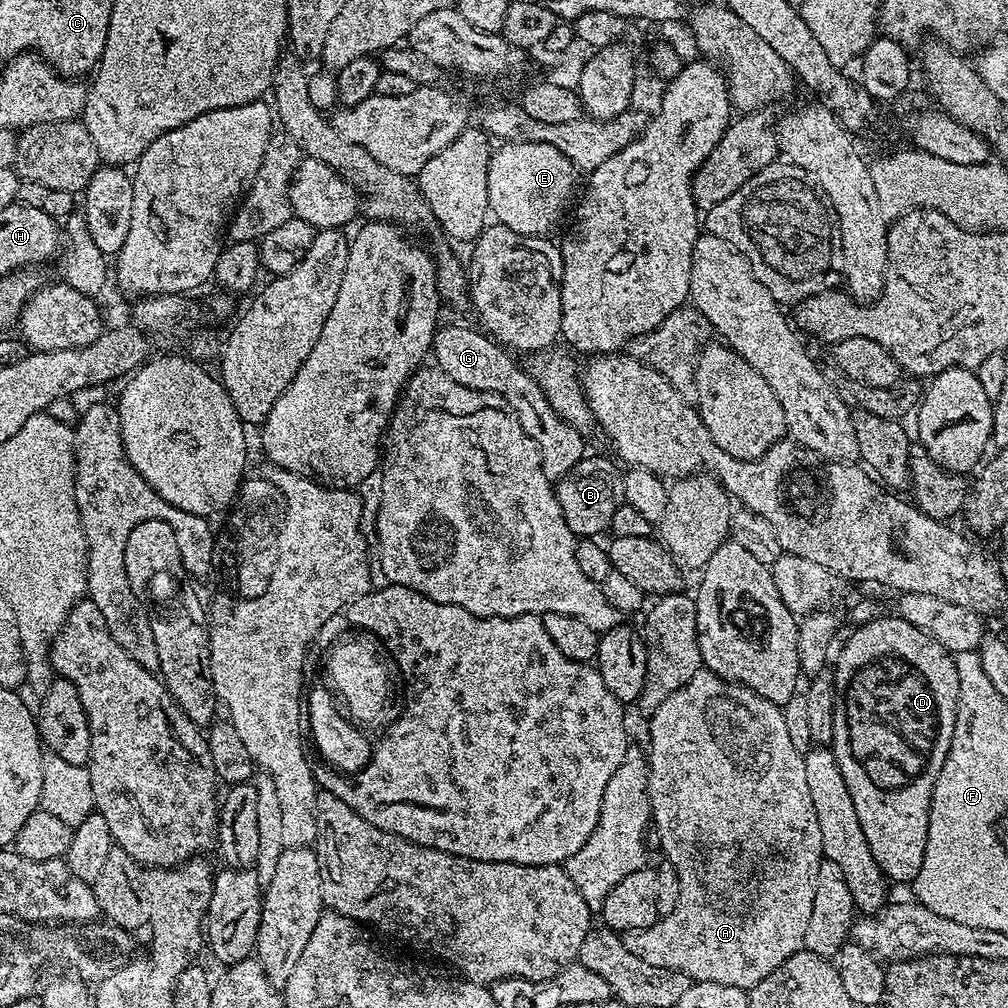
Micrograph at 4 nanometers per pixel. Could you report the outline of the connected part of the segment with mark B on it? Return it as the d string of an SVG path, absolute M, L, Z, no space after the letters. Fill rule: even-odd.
M585 455L563 478L555 481L556 501L562 506L562 518L566 518L566 526L570 526L577 538L596 538L601 535L599 532L607 533L612 526L614 510L624 503L624 472L621 465L612 460Z

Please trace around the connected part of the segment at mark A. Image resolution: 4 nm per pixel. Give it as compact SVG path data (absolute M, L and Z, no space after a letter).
M702 670L682 690L674 690L656 712L651 713L648 724L648 802L650 820L654 830L660 835L664 845L667 863L674 866L678 874L678 902L670 914L660 916L655 924L642 930L623 933L626 950L634 958L642 958L650 966L662 966L666 970L678 970L692 981L722 982L722 986L738 986L750 990L762 982L786 958L801 951L806 938L806 925L810 923L810 906L814 906L814 882L818 878L818 866L824 859L822 850L822 830L818 830L818 814L814 814L814 801L810 799L810 789L806 783L805 753L794 750L790 743L790 733L786 730L784 709L779 704L762 698L754 690L741 684L732 684L713 672Z

